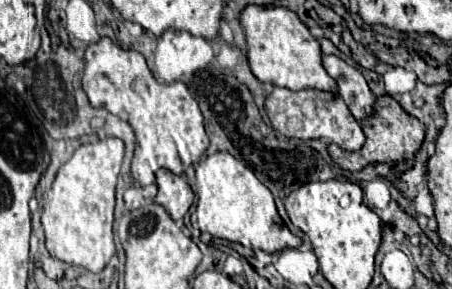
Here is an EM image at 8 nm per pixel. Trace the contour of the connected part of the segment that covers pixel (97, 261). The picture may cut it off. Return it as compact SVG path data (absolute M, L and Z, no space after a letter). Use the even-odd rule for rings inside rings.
M105 138L95 144L85 144L79 146L77 152L69 162L65 162L51 186L49 192L43 194L43 228L45 228L45 238L47 238L47 250L51 256L73 264L87 268L91 272L101 272L111 256L115 254L115 244L113 244L113 208L115 208L115 184L119 176L119 168L124 160L125 145L119 138Z

